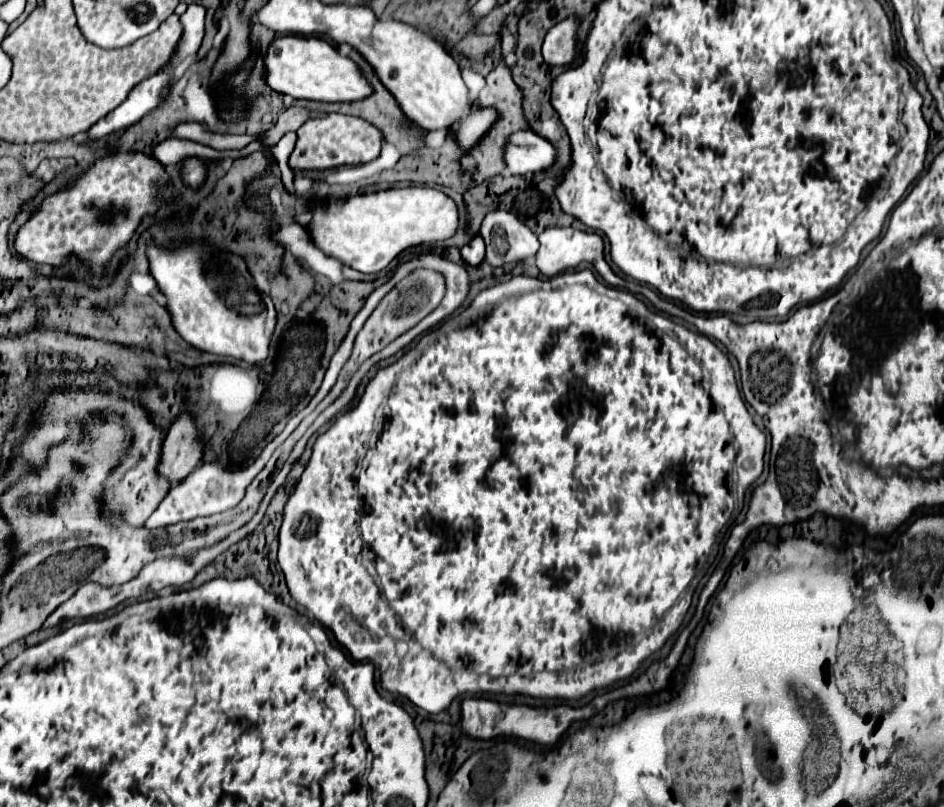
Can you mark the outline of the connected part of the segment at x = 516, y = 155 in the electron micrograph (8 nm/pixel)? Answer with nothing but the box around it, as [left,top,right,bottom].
[505,131,557,175]

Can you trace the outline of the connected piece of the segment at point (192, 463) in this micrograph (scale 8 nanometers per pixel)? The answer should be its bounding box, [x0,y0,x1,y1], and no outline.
[157,415,201,487]

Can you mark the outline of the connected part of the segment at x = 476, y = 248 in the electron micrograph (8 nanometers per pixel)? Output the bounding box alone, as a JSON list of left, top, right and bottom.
[461,235,485,267]

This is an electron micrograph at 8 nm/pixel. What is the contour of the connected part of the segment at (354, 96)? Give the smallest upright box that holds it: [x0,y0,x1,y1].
[265,35,373,103]

